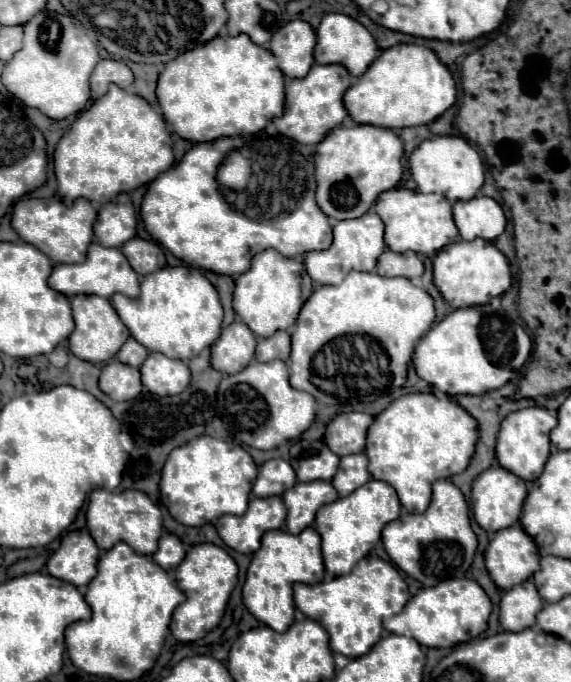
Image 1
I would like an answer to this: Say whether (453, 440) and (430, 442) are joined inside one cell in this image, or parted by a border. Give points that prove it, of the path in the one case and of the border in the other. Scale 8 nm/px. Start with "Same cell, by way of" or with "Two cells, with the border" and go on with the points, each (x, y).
Same cell, by way of (442, 440)

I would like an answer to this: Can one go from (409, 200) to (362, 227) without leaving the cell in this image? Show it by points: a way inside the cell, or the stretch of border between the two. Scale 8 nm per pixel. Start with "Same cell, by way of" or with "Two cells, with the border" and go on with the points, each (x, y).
Two cells, with the border (372, 211), (375, 211), (380, 216), (380, 219), (382, 219), (382, 221), (384, 222), (384, 239), (387, 248)

